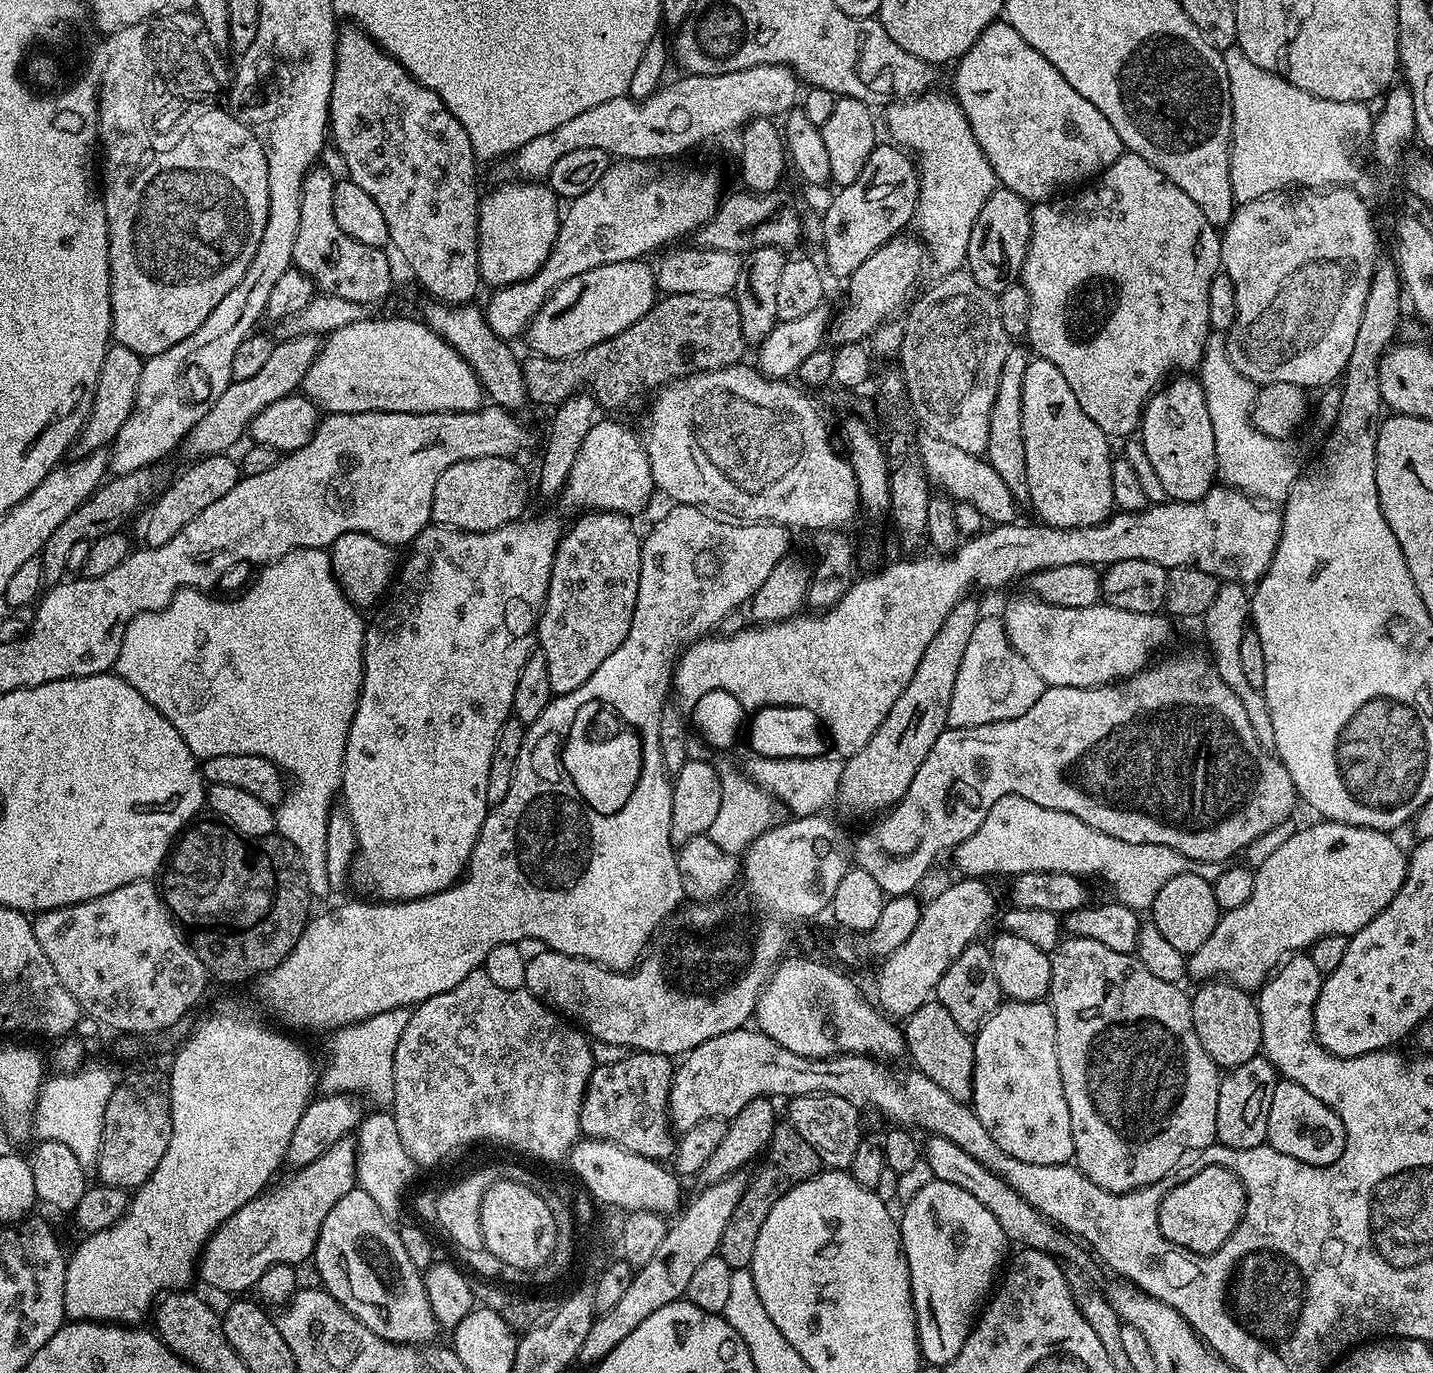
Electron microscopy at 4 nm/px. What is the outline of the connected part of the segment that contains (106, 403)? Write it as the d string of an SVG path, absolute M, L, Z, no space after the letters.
M113 343L102 362L102 370L98 374L98 382L94 390L94 402L88 415L88 421L80 432L80 437L72 445L73 457L85 456L91 452L99 452L111 445L112 439L122 430L126 418L130 418L130 410L134 410L134 398L138 394L138 382L142 378L144 360L126 346Z

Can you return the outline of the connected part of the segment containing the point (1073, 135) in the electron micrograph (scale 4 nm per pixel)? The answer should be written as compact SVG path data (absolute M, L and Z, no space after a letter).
M1000 18L996 23L986 26L986 30L982 30L978 42L974 42L974 46L970 46L970 50L966 50L966 54L955 61L955 68L956 73L952 76L952 89L950 89L951 95L966 114L970 128L974 130L974 138L982 146L997 181L1026 201L1051 200L1057 193L1064 190L1059 190L1059 188L1064 188L1067 184L1077 183L1076 185L1079 185L1081 182L1091 181L1099 176L1105 168L1109 168L1125 151L1124 143L1120 141L1114 126L1110 126L1110 122L1102 114L1102 110L1098 110L1098 106L1094 106L1094 102L1086 102L1086 98L1082 98L1082 94L1078 94L1078 90L1074 90L1074 86L1070 86L1070 82L1066 82L1066 78L1062 78L1062 74L1058 74L1058 70L1054 70L1054 66L1050 66L1050 62L1046 62L1046 58L1042 58L1042 54L1038 54L1038 50L1034 50L1034 46L1029 45L1026 38L1022 38L1022 34L1018 34L1018 30L1014 30L1014 26L1008 24L1007 19Z

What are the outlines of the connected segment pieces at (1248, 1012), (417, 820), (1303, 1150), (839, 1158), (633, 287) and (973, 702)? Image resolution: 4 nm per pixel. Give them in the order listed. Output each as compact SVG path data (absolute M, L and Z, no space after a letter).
M1215 979L1204 982L1195 993L1191 993L1192 1017L1194 1030L1198 1034L1198 1042L1202 1042L1202 1050L1210 1054L1216 1067L1231 1070L1242 1066L1242 1062L1250 1062L1250 1058L1261 1055L1262 1018L1257 1001L1252 1000L1247 991L1229 984L1227 980Z
M556 516L528 519L521 518L489 532L462 532L447 526L423 528L407 549L408 557L405 560L403 557L399 565L398 575L386 596L388 604L381 603L375 609L377 612L373 614L372 620L370 616L367 621L364 630L364 677L360 701L346 742L342 800L344 796L348 816L352 819L352 832L356 835L356 848L360 851L356 856L356 865L352 868L352 876L381 901L423 900L425 896L451 888L465 875L468 860L478 842L484 820L488 817L490 805L486 798L486 778L490 778L490 758L494 758L494 746L500 728L512 716L518 674L522 674L522 666L526 666L538 644L540 611L544 609L554 554L562 535L560 520Z
M1277 1079L1274 1086L1274 1098L1270 1098L1270 1118L1268 1119L1267 1147L1273 1152L1281 1152L1298 1162L1306 1162L1310 1166L1330 1166L1342 1154L1346 1146L1346 1130L1342 1126L1342 1118L1326 1106L1326 1102L1318 1102L1310 1090L1298 1086L1298 1082Z
M819 1092L818 1094L806 1094L805 1096L793 1096L787 1101L788 1116L787 1123L814 1150L818 1150L818 1158L821 1165L828 1170L848 1170L854 1162L854 1150L858 1150L862 1139L860 1133L861 1109L856 1108L846 1098L838 1098L834 1094Z
M643 259L626 262L610 262L606 266L598 266L594 270L586 270L586 274L578 274L566 282L562 282L546 298L546 302L538 310L538 314L528 324L526 341L537 356L546 358L568 358L580 352L598 346L604 340L622 334L634 322L642 319L658 299L656 272L653 265L644 264Z
M981 615L980 621L974 626L974 635L966 645L966 655L962 658L962 666L958 666L958 679L954 682L954 694L948 711L948 723L954 728L973 728L986 722L1002 722L1010 718L1018 718L1038 702L1046 685L1044 679L1034 674L1034 666L1014 650L1004 629L1003 619L999 615Z

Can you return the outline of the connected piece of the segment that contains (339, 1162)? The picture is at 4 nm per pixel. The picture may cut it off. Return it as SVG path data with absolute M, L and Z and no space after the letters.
M352 1138L339 1140L326 1154L314 1158L305 1168L296 1168L293 1176L289 1178L288 1184L281 1188L273 1187L265 1191L263 1195L255 1200L246 1202L234 1215L220 1225L213 1232L204 1251L200 1253L198 1261L198 1276L205 1280L212 1288L220 1292L236 1292L232 1294L244 1294L247 1290L255 1289L256 1284L270 1270L270 1266L279 1264L290 1264L300 1266L303 1260L311 1261L316 1251L318 1242L318 1230L322 1222L326 1222L326 1214L334 1210L336 1203L344 1195L350 1194L352 1188L357 1187L356 1182L356 1141Z

